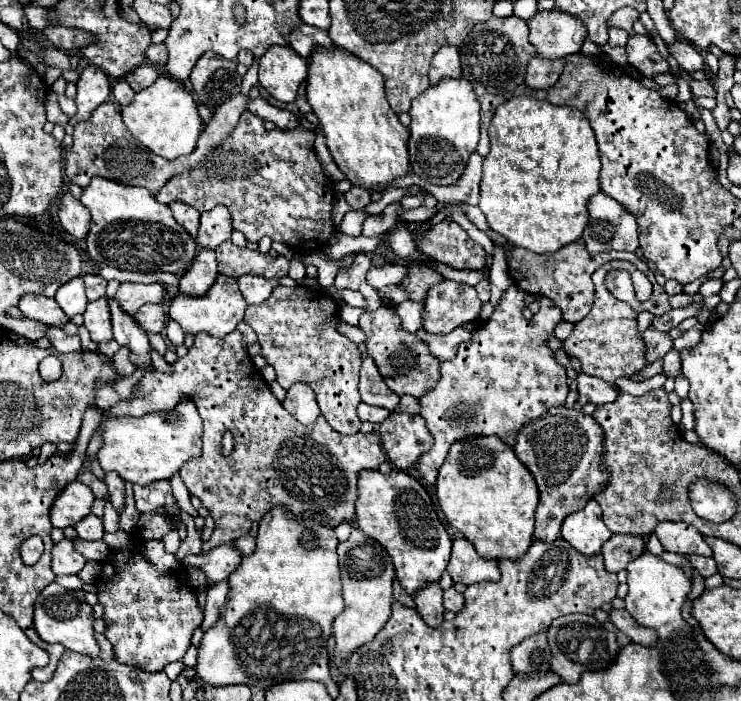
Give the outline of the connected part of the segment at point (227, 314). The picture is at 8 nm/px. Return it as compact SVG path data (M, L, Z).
M218 275L216 283L210 287L210 291L202 297L188 297L178 293L172 303L170 303L170 319L178 321L184 329L184 333L200 333L206 331L212 337L226 337L228 333L232 333L236 329L236 325L244 319L244 311L246 311L246 301L238 289L236 279L232 277L224 277Z

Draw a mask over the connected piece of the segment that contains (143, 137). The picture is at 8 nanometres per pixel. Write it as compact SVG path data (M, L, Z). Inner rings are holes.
M158 77L148 89L136 93L130 105L120 107L120 113L128 131L140 143L170 161L182 155L190 155L196 149L198 137L202 133L202 119L198 115L198 105L194 103L192 93L180 81L170 77Z

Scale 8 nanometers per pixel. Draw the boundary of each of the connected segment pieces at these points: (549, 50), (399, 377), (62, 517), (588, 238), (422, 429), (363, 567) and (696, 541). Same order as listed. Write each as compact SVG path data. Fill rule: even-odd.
M560 9L538 11L532 19L528 19L528 27L530 43L542 59L554 61L564 59L570 53L578 53L586 39L586 27L582 21Z
M382 305L372 313L364 313L360 317L358 327L366 333L368 355L374 359L384 383L396 395L414 395L422 397L440 381L440 361L428 351L426 343L416 339L416 333L410 333L402 327L402 321L394 309L394 305Z
M74 481L58 497L60 499L54 501L54 507L50 513L54 527L60 527L60 529L74 527L80 519L90 515L90 509L94 503L94 495L90 487Z
M596 193L588 201L590 221L584 229L584 243L590 253L602 251L636 251L638 249L638 225L636 217L620 207L616 199Z
M394 411L380 423L378 435L388 461L402 471L410 469L420 455L432 447L432 435L420 415Z
M354 527L350 537L344 543L338 543L338 557L340 557L340 573L342 573L342 595L344 595L344 611L334 619L334 663L338 665L340 673L346 675L348 669L344 667L344 659L354 653L356 647L372 641L376 633L386 625L392 615L392 581L394 581L394 567L388 551L380 547L374 539L366 539L366 535Z
M660 521L654 533L666 551L674 551L682 555L696 553L704 557L712 555L712 549L704 543L704 537L700 535L700 531L696 531L696 527L684 521Z

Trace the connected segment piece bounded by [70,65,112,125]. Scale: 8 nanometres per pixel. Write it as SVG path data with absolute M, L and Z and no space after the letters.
M88 65L80 73L80 79L78 79L76 87L78 87L78 93L76 93L78 113L70 119L70 125L80 123L80 121L88 121L92 111L98 105L106 103L112 95L110 77L104 75L104 71L100 71L100 67L96 67L96 65Z

